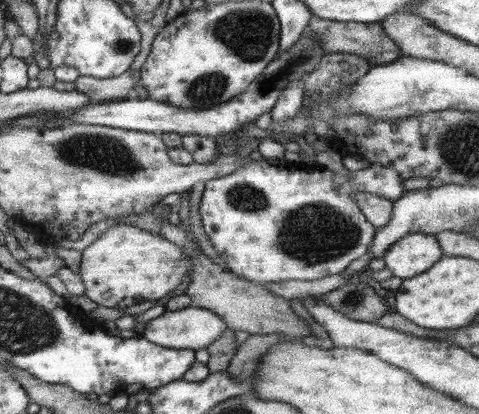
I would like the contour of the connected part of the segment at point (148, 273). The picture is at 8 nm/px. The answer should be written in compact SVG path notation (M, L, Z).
M119 223L108 228L81 253L79 274L85 285L84 293L98 306L104 305L104 307L126 308L143 301L159 300L182 283L186 269L188 269L188 257L182 251L182 247L178 247L178 244L172 243L169 239L164 239L158 234L154 235L132 224Z

